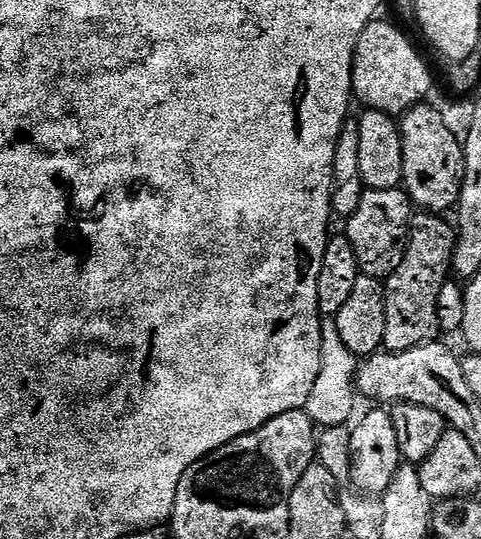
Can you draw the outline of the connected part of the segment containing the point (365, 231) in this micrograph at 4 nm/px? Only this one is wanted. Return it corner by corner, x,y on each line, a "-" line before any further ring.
404,189
365,190
362,201
358,201
358,209
346,219
346,234
350,245
354,245
354,257
358,257
361,275
383,281
391,277
398,265
402,265
413,214
414,204

